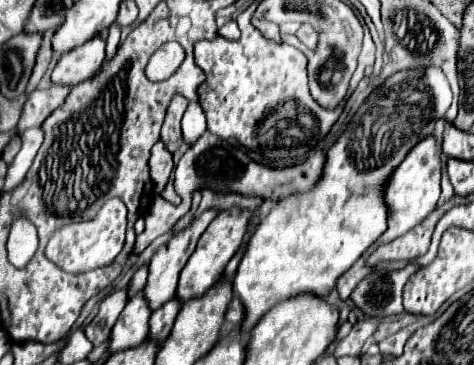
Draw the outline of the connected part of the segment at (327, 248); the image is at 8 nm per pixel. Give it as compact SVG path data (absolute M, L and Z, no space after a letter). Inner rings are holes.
M439 68L397 72L387 78L377 90L373 90L367 102L351 118L347 130L329 148L321 182L311 192L279 200L251 236L249 248L245 250L233 278L233 292L237 292L245 308L245 316L239 326L241 332L251 332L251 328L255 328L263 314L267 314L273 306L287 298L295 298L299 294L313 294L319 298L329 296L329 292L335 288L337 278L347 272L359 260L359 256L387 230L383 186L389 174L395 170L395 166L401 164L401 160L419 140L431 136L435 120L443 118L449 106L451 88Z

